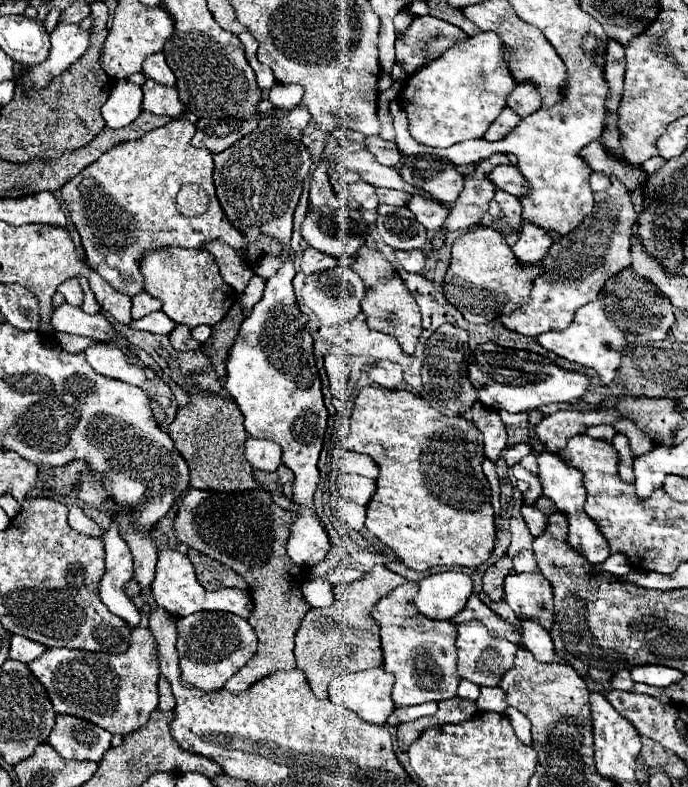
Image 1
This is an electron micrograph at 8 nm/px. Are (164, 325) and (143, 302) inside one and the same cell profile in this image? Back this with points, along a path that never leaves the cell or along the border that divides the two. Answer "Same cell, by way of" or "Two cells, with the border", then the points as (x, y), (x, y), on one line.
Two cells, with the border (132, 319), (138, 320), (139, 318), (144, 318), (145, 316), (147, 316), (147, 314), (151, 314), (151, 312), (162, 311)

